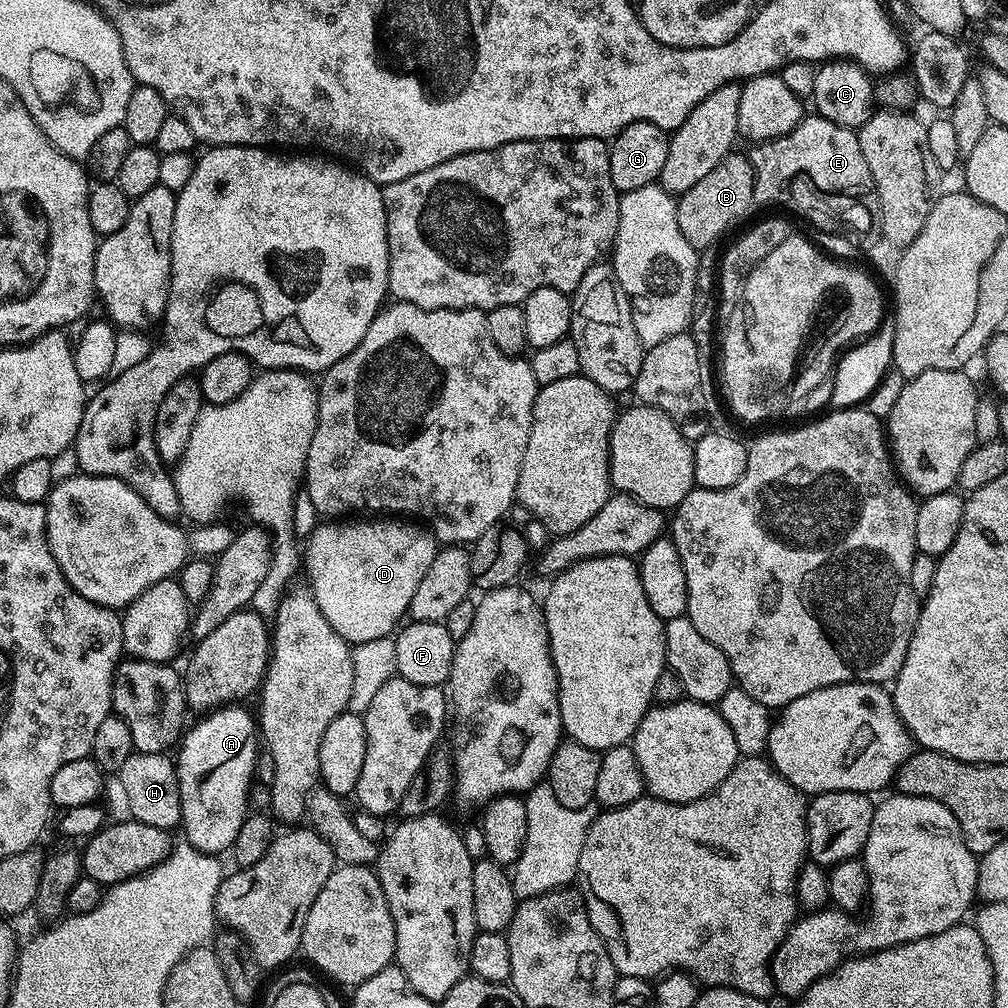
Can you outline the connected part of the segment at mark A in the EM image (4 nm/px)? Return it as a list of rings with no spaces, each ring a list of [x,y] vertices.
[[[220,706],[209,711],[196,725],[189,727],[178,741],[180,753],[175,753],[176,777],[180,791],[182,814],[180,824],[186,835],[187,843],[200,852],[213,854],[227,853],[231,849],[234,838],[238,838],[238,830],[245,816],[249,815],[248,792],[254,783],[255,766],[258,755],[258,720],[244,706]]]

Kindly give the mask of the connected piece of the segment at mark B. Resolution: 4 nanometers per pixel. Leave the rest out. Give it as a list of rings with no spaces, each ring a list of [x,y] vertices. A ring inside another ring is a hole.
[[[729,154],[724,157],[706,178],[701,178],[697,184],[690,186],[690,190],[679,193],[676,201],[678,214],[678,230],[690,242],[690,246],[697,250],[713,247],[735,224],[740,224],[752,208],[757,207],[754,194],[756,175],[752,170],[752,163],[747,155],[736,156]]]

